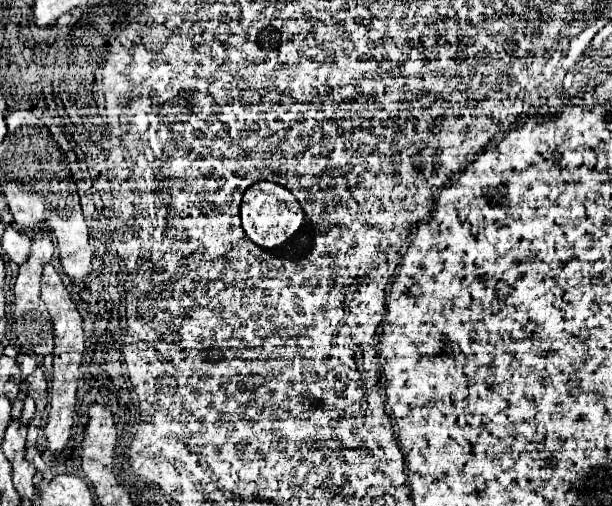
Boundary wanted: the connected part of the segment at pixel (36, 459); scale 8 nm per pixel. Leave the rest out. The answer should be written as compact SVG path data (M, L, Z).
M35 446L26 449L26 458L34 465L36 471L42 474L44 479L50 481L53 478L51 468L44 463L42 453Z

